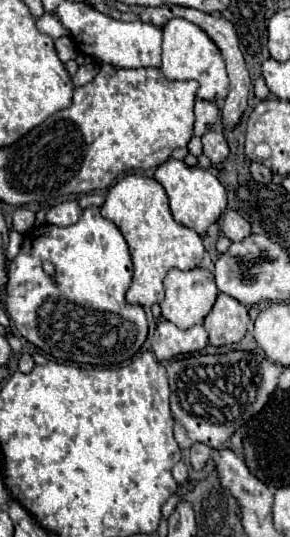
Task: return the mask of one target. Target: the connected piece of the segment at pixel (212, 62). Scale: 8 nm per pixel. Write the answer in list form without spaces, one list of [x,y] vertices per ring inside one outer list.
[[[172,18],[162,26],[162,72],[168,80],[196,80],[200,84],[198,98],[202,100],[224,100],[228,94],[228,76],[226,76],[226,64],[222,60],[220,50],[216,50],[216,44],[200,30],[200,26],[184,20],[184,18]]]

